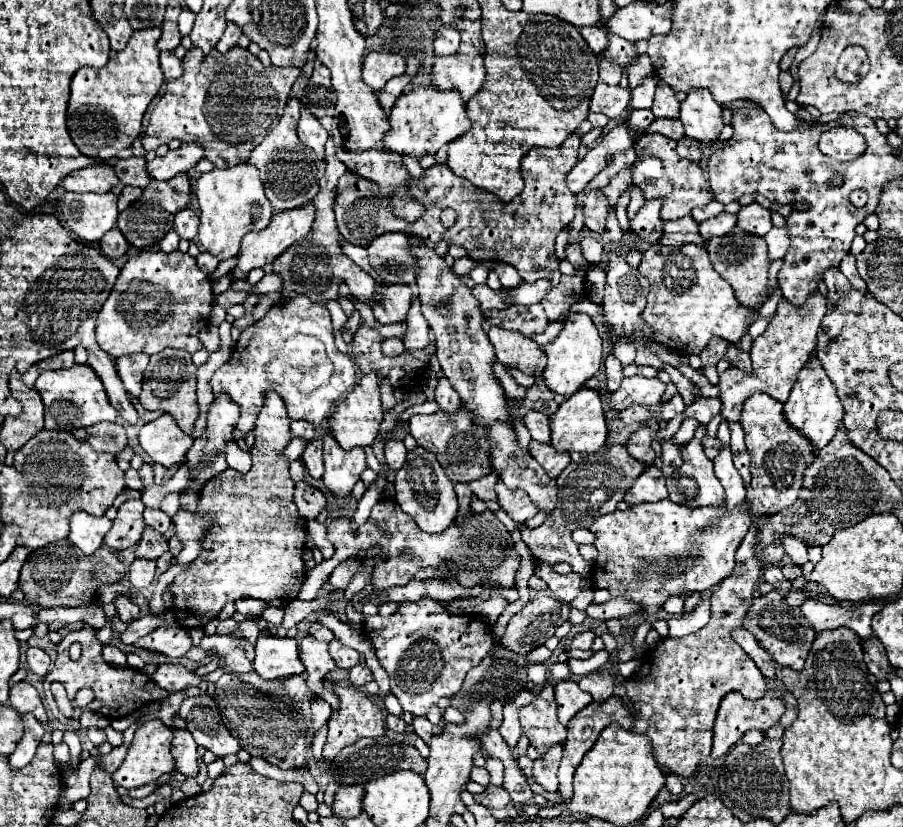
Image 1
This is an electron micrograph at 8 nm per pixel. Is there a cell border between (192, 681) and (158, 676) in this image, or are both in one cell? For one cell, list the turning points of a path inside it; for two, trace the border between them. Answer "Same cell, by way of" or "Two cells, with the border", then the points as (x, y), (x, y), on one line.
Same cell, by way of (168, 679)

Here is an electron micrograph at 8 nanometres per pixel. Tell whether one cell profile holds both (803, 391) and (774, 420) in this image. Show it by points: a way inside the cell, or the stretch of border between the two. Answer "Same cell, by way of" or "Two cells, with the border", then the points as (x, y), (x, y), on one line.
Two cells, with the border (784, 404), (783, 413), (786, 415), (787, 421), (796, 430), (799, 430), (800, 434), (805, 435), (805, 437), (811, 440)

